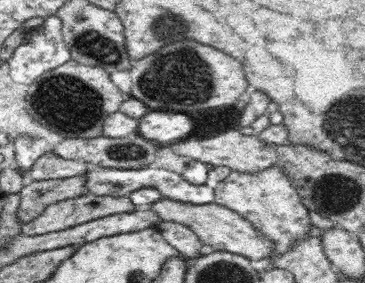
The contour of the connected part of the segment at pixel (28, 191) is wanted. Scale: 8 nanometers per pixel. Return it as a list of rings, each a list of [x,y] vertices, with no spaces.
[[[80,175],[60,180],[28,181],[20,192],[21,203],[19,206],[19,218],[21,224],[36,218],[44,210],[44,206],[76,198],[85,192],[85,178]]]

